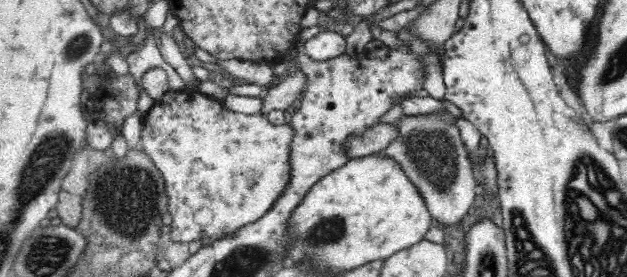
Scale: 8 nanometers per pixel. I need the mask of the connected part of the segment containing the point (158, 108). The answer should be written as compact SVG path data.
M169 91L164 94L160 100L155 102L155 106L143 117L143 130L141 133L141 141L139 148L146 152L154 161L156 167L161 172L164 185L166 186L166 195L168 195L167 211L172 217L170 224L170 239L175 244L188 244L193 240L202 240L203 238L213 238L220 240L224 237L233 237L243 226L262 218L268 212L279 196L288 188L290 180L292 180L290 166L290 151L294 140L295 130L290 124L272 124L268 121L266 115L246 115L244 113L233 112L226 107L224 102L216 98L212 98L201 92L191 91Z

